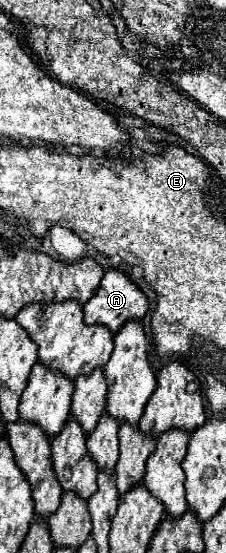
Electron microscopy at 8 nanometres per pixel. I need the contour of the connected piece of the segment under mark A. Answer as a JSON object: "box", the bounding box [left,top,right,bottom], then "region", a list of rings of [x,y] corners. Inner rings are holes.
{"box":[84,269,148,333],"region":[[[108,269],[94,297],[84,305],[86,323],[104,323],[116,333],[128,319],[142,319],[148,297],[122,271]]]}

